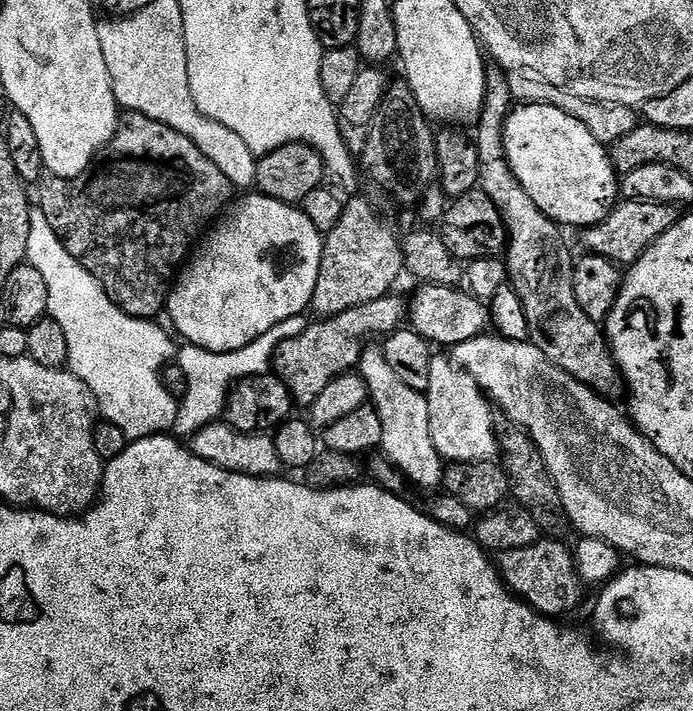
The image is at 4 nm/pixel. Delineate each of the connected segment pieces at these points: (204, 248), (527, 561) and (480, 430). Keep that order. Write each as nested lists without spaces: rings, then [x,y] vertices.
[[[255,195],[246,197],[240,205],[237,203],[199,241],[168,297],[166,311],[173,315],[177,333],[184,335],[189,345],[205,348],[208,352],[242,350],[242,346],[274,330],[274,326],[305,315],[312,307],[315,287],[324,269],[326,240],[308,215],[299,207],[284,204],[281,200]]]
[[[541,538],[525,548],[501,552],[498,556],[498,571],[507,587],[519,599],[529,603],[537,612],[560,618],[563,612],[572,612],[584,600],[586,584],[577,568],[577,557],[560,540]]]
[[[448,360],[435,361],[426,393],[432,415],[434,446],[445,461],[461,460],[464,466],[495,461],[500,452],[500,440],[496,437],[496,420],[492,417],[493,401],[471,373]]]

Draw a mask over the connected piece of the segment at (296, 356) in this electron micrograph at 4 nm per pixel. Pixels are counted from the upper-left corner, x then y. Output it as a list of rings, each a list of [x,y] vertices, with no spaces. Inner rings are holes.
[[[389,294],[337,316],[317,319],[309,323],[302,334],[286,338],[286,342],[280,344],[274,357],[274,372],[286,382],[297,405],[311,406],[326,386],[344,373],[351,373],[359,365],[371,336],[388,336],[403,320],[405,323],[410,308],[407,303],[404,305],[402,297],[396,295]]]

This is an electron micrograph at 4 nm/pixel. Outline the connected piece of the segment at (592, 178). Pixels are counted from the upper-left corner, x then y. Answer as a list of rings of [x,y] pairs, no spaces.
[[[521,103],[520,108],[512,112],[509,120],[503,121],[505,152],[509,166],[520,184],[529,192],[537,206],[550,219],[560,226],[573,224],[576,228],[588,228],[591,224],[603,225],[612,209],[618,203],[616,191],[622,184],[616,181],[618,169],[610,155],[609,149],[596,137],[588,127],[569,112],[556,108],[553,104]]]

